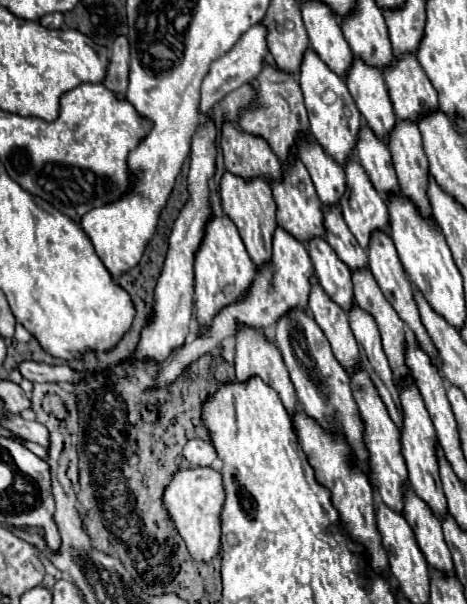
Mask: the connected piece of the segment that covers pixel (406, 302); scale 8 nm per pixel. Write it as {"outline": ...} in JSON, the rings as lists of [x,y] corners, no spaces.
{"outline":[[[376,231],[376,233],[372,235],[370,247],[368,247],[368,259],[370,259],[370,273],[374,275],[374,279],[376,279],[378,287],[382,289],[384,297],[390,301],[390,305],[394,307],[394,311],[398,313],[398,317],[400,317],[400,319],[408,325],[408,329],[414,333],[414,339],[416,339],[418,347],[428,353],[432,365],[438,365],[438,363],[440,363],[438,349],[434,347],[430,335],[426,333],[426,329],[424,329],[424,325],[422,325],[422,321],[420,321],[420,313],[418,313],[418,307],[416,307],[416,301],[414,301],[414,285],[410,283],[410,279],[408,279],[408,275],[406,275],[406,271],[404,271],[404,267],[402,267],[402,263],[400,263],[400,259],[398,259],[396,247],[394,247],[390,235],[386,235],[386,233],[382,233],[382,231]]]}

